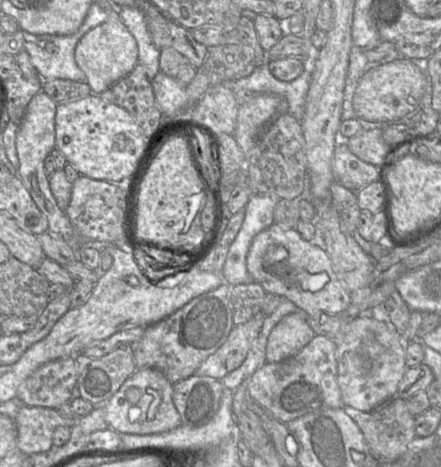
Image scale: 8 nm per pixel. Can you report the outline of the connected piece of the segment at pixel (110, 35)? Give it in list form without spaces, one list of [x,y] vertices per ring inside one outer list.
[[[116,12],[108,14],[108,19],[85,33],[75,48],[75,62],[84,72],[87,84],[93,94],[100,95],[117,81],[127,76],[138,64],[138,46]]]

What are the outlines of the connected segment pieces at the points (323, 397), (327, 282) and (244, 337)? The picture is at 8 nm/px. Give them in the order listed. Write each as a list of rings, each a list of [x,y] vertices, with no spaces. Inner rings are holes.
[[[315,335],[296,355],[278,363],[266,362],[248,378],[249,398],[283,423],[319,409],[344,409],[337,381],[336,348],[332,339]]]
[[[272,224],[253,239],[247,268],[267,293],[286,297],[306,315],[343,314],[351,303],[349,290],[335,273],[326,250],[305,240],[296,229]]]
[[[257,312],[244,324],[234,325],[225,343],[199,366],[196,375],[222,379],[237,369],[259,336],[265,320],[262,312]]]

